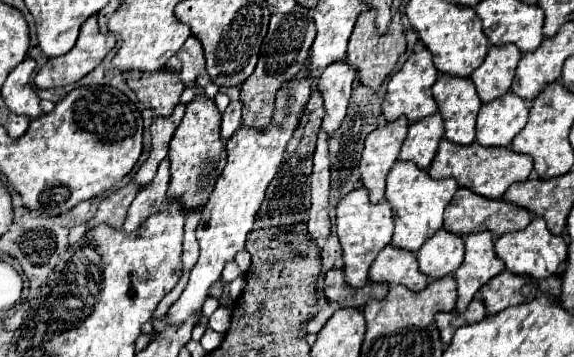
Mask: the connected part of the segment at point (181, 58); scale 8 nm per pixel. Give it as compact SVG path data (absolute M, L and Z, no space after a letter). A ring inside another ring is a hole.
M190 35L182 45L182 51L178 51L178 55L174 55L170 63L166 63L166 67L176 71L186 87L192 87L196 83L196 77L204 73L204 63L206 59L202 43L194 35Z

